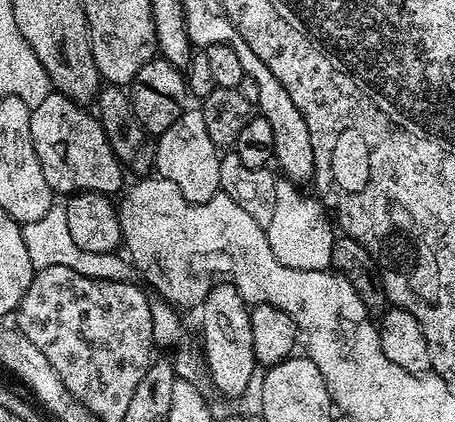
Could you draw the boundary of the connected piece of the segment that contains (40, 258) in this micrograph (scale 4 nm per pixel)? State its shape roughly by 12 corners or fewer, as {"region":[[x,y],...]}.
{"region":[[66,206],[22,224],[36,271],[65,265],[90,279],[129,283],[134,266],[73,242]]}

